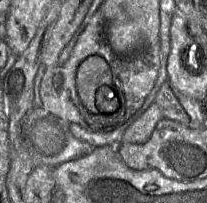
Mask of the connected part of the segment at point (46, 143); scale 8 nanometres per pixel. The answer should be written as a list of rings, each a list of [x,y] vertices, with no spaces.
[[[43,107],[32,108],[22,120],[20,139],[29,152],[34,166],[54,168],[62,163],[82,157],[94,148],[73,136],[70,123],[52,114]]]

